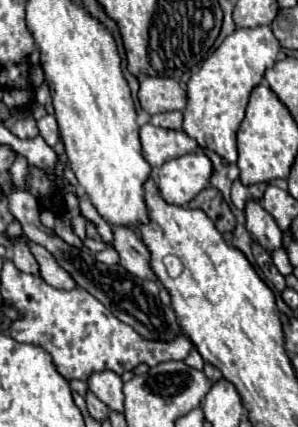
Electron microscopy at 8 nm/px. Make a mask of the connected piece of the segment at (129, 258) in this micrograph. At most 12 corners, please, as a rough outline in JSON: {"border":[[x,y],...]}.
{"border":[[115,227],[119,265],[141,279],[157,281],[149,249],[127,227]]}

